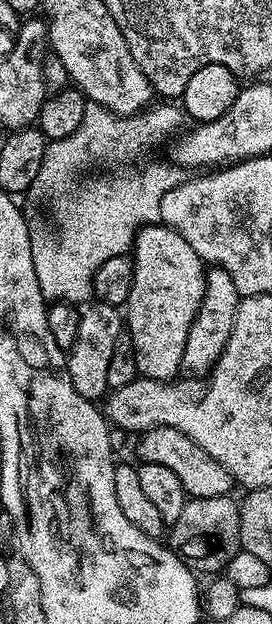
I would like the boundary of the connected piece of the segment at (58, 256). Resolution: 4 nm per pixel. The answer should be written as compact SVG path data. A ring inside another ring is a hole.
M88 102L85 117L81 117L81 125L77 125L77 133L48 142L33 195L47 199L51 206L55 236L52 239L35 237L31 241L33 269L37 269L37 281L44 299L86 304L93 296L93 273L101 269L101 264L109 261L109 257L128 254L137 232L160 222L161 197L185 179L178 166L151 163L144 171L135 171L120 179L83 179L78 183L75 178L98 159L111 159L118 151L135 155L161 142L166 135L174 136L184 126L185 112L179 105L163 106L167 107L152 106L138 115L124 117Z

